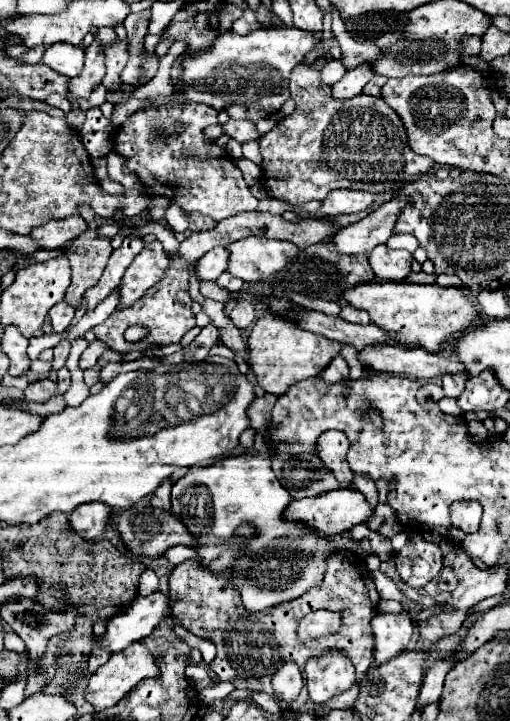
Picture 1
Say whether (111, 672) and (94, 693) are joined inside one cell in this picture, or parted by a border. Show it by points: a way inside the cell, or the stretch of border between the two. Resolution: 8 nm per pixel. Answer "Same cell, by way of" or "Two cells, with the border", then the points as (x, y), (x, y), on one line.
Same cell, by way of (102, 680), (101, 694)

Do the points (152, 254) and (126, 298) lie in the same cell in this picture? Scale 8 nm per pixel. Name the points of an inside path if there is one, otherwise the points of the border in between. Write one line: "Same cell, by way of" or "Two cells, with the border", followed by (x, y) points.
Same cell, by way of (136, 295)

